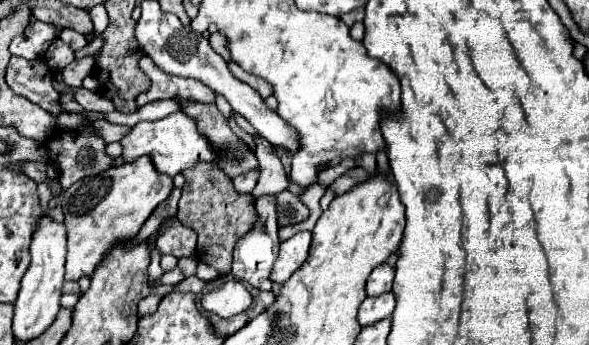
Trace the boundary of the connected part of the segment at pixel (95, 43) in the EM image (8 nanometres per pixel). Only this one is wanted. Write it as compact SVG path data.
M100 34L95 36L95 38L90 41L84 48L81 50L75 51L74 55L76 59L81 59L85 56L91 56L95 59L96 55L102 50L104 44L103 36Z

